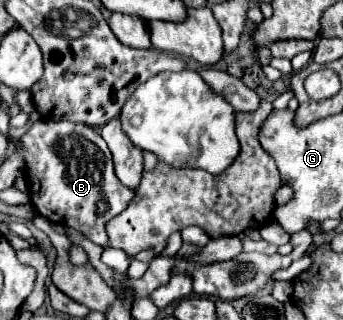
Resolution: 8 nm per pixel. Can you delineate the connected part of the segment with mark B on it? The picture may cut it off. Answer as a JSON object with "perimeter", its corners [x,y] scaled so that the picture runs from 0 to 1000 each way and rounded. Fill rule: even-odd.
{"perimeter":[[[108,375],[50,450],[61,456],[55,475],[73,506],[67,550],[102,656],[143,694],[219,713],[265,756],[318,775],[306,700],[370,650],[388,594],[341,563],[324,475],[289,413],[248,388]]]}

